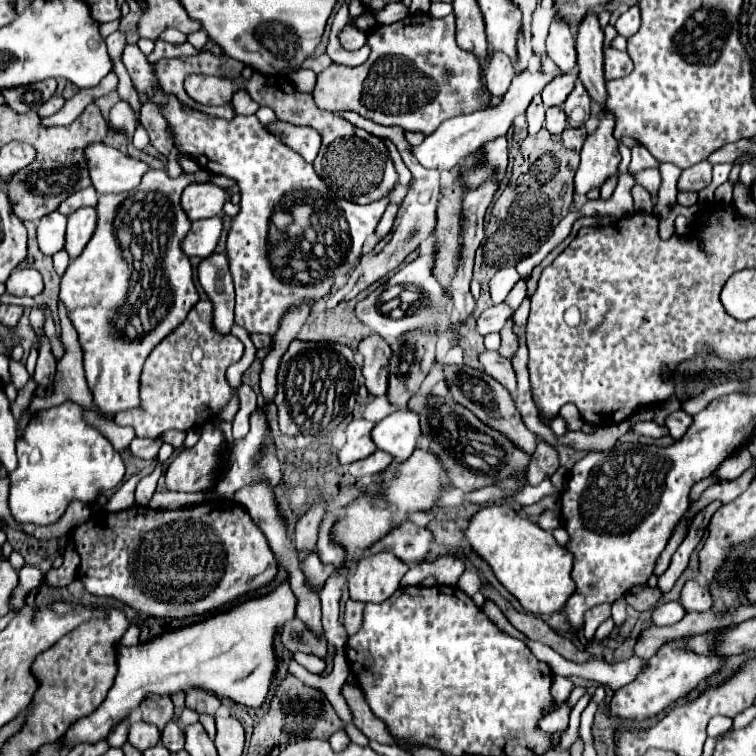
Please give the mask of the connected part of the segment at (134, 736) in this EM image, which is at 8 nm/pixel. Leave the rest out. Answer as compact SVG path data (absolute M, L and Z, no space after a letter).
M134 722L130 726L130 734L128 734L128 742L138 748L140 752L152 748L154 744L158 744L160 740L160 732L154 724L148 724L148 722Z

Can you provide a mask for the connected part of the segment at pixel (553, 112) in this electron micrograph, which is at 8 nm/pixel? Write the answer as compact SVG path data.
M554 106L546 110L546 130L550 134L560 134L566 126L568 126L568 120L562 106Z

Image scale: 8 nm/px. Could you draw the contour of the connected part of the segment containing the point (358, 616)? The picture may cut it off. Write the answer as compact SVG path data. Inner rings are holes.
M348 600L346 602L346 612L344 612L344 628L346 632L352 636L358 632L360 624L362 624L362 610L364 610L364 604L362 602L354 602L354 600Z

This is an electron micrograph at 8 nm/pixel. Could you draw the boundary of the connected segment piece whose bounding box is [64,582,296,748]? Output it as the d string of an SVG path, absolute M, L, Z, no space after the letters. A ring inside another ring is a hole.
M288 582L280 584L274 592L268 596L260 596L254 600L248 600L228 612L216 614L212 618L206 618L204 622L196 622L190 626L184 626L176 632L162 634L148 644L140 646L120 646L118 648L118 674L114 680L114 686L110 688L106 700L100 704L96 712L92 712L86 718L80 718L78 724L72 724L70 730L64 736L66 746L74 746L80 742L98 742L108 736L108 732L124 720L148 692L154 694L174 694L174 692L186 692L186 688L206 688L208 692L214 692L216 696L226 696L238 704L258 708L268 696L268 688L272 682L272 676L276 672L276 654L274 654L274 634L276 630L294 618L294 608L296 608L296 596L290 592Z

